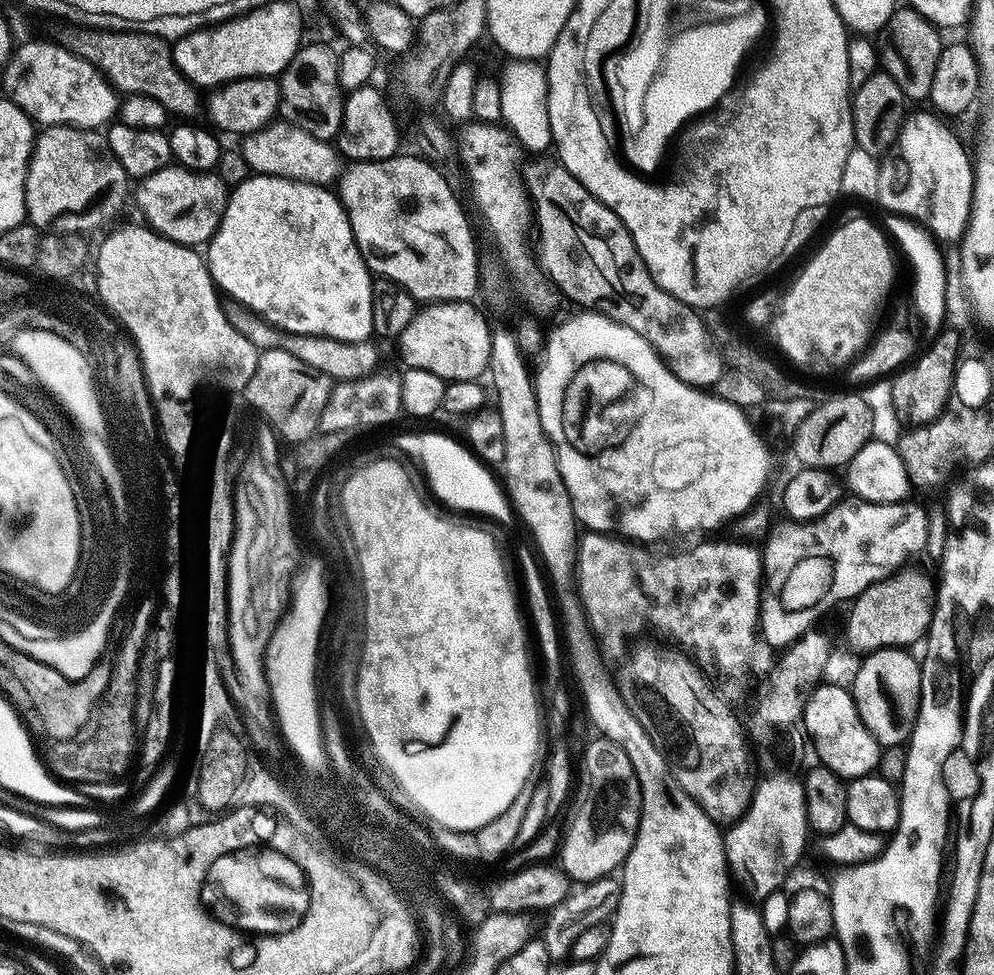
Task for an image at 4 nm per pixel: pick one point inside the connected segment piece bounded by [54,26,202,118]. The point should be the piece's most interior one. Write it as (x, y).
(135, 63)

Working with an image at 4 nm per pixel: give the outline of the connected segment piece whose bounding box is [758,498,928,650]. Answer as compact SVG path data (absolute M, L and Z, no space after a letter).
M844 498L840 503L835 504L826 514L822 514L816 520L791 520L785 519L785 524L771 525L770 531L767 533L768 541L762 544L762 595L760 597L760 618L758 621L758 632L770 647L775 650L783 650L793 644L800 637L805 636L807 632L813 631L817 627L816 620L820 620L824 616L824 612L828 612L840 600L844 588L840 584L836 584L836 564L848 564L848 588L852 594L865 592L869 586L878 583L879 580L886 579L893 572L897 571L901 566L907 565L908 560L915 552L920 552L928 544L928 516L924 513L924 508L920 504L912 504L913 502L905 502L902 504L875 504L869 500L859 498Z

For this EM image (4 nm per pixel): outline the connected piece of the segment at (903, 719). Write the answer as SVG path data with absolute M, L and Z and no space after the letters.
M883 648L869 652L863 657L856 677L850 683L850 691L858 706L858 714L879 744L904 744L916 725L920 709L920 660L911 656L911 651L902 648Z

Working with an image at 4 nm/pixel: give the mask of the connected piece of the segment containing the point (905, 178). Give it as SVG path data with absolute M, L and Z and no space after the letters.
M916 112L913 116L911 113L900 127L900 137L896 140L894 151L879 161L876 200L882 207L889 208L886 209L889 213L908 217L917 224L923 225L937 241L956 240L963 232L965 235L969 231L968 219L972 217L974 164L970 159L969 149L967 152L960 145L955 134L943 124L945 121L939 115L928 112Z

